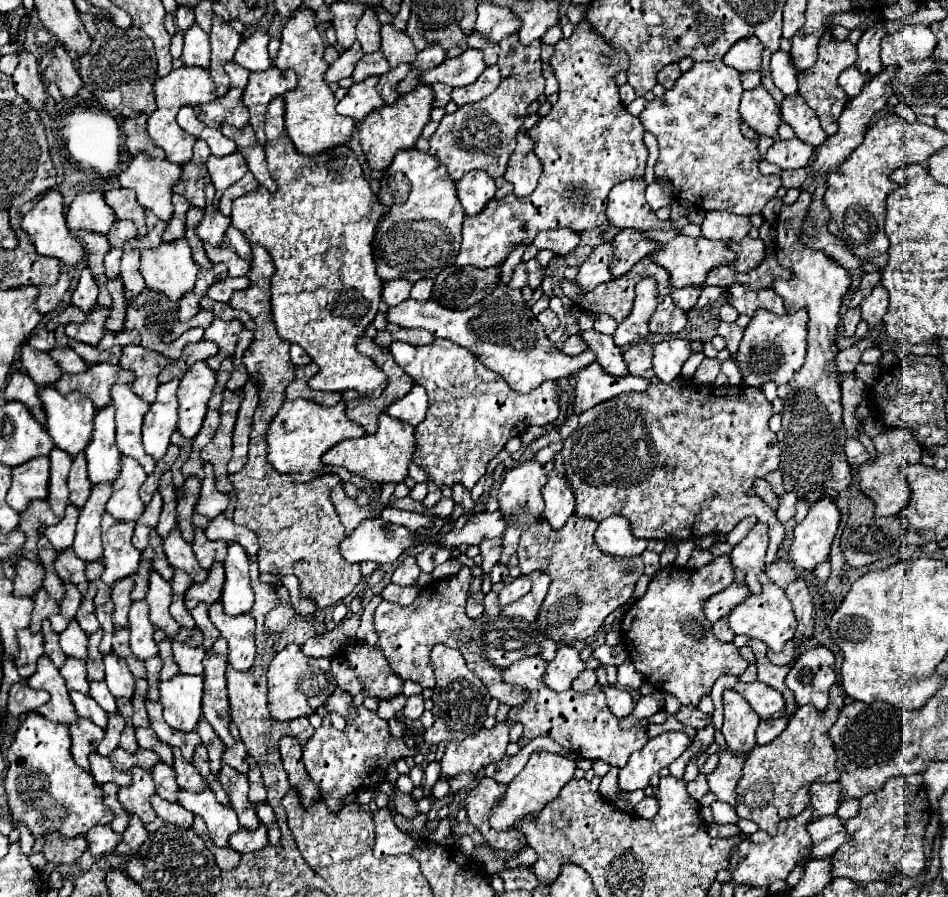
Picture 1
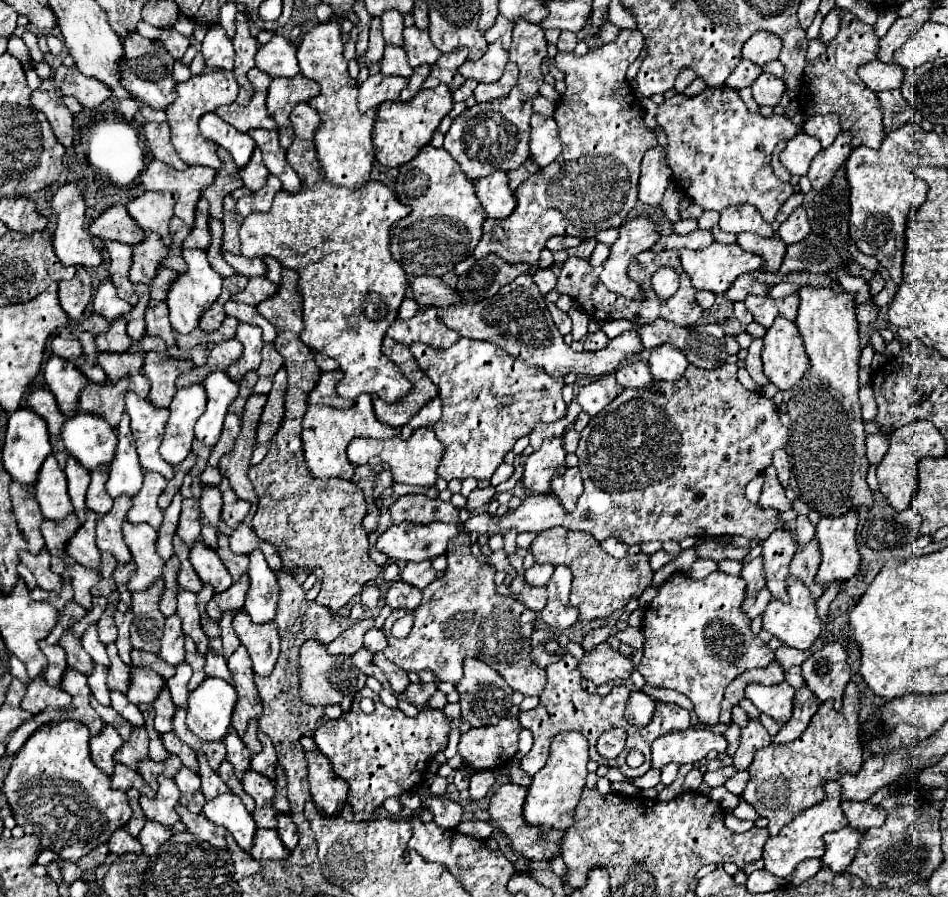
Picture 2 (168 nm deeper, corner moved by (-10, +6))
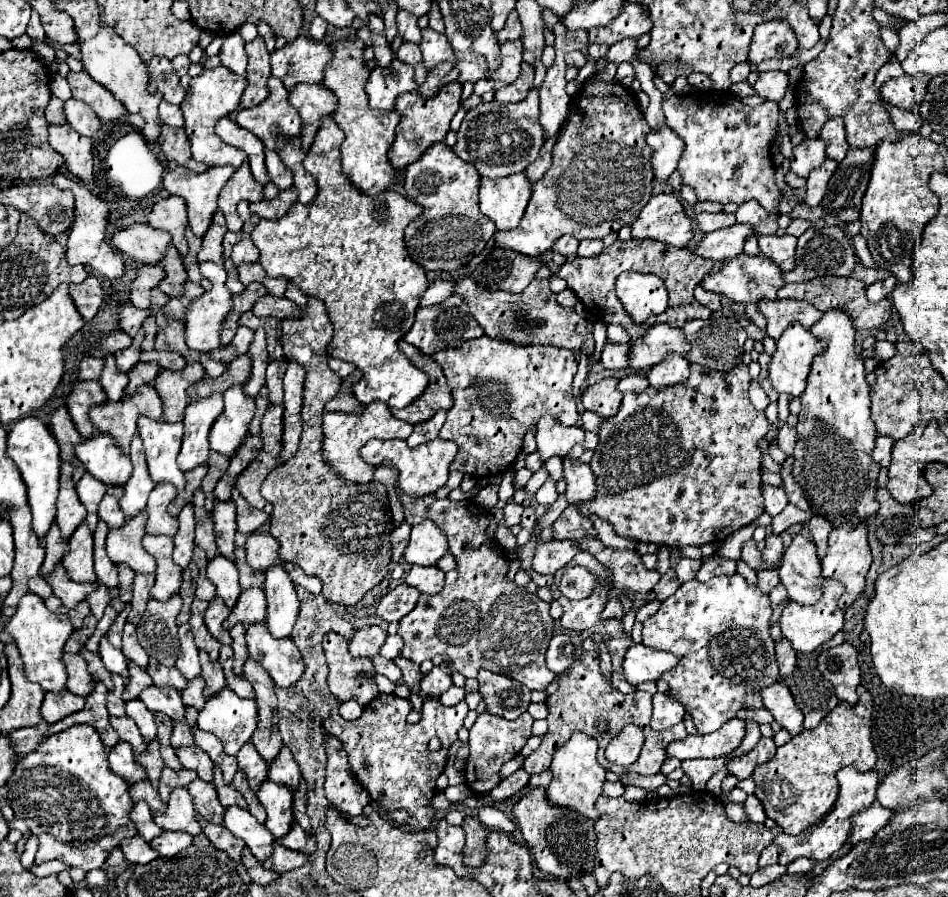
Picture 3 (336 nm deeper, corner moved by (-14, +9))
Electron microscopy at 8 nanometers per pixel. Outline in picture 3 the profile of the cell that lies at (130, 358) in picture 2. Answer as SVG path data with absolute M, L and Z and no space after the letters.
M140 362L140 364L136 364L136 366L132 368L132 372L128 374L130 384L126 386L126 396L134 396L136 388L142 386L142 384L152 384L152 382L156 380L156 376L160 374L160 370L162 370L162 368L160 368L156 362L150 362L150 364Z

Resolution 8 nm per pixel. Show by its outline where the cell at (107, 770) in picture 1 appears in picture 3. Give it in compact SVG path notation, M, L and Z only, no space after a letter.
M142 780L142 782L138 782L138 784L132 784L132 786L130 786L130 796L132 796L134 802L144 800L144 802L150 806L152 812L164 812L164 810L166 810L166 804L160 800L160 796L158 796L158 792L152 788L150 780Z

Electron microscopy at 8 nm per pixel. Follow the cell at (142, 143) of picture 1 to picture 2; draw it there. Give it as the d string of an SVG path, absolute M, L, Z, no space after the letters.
M144 123L144 137L154 155L154 159L164 161L174 169L186 169L188 165L178 157L174 145L170 143L170 129L168 123Z

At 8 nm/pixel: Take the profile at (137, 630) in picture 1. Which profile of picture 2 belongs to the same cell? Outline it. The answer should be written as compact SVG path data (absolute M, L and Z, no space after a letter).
M170 615L164 623L164 635L160 639L158 657L170 665L178 665L184 661L184 639L180 629L180 617Z

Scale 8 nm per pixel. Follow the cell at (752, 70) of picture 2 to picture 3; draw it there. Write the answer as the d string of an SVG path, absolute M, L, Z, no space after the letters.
M742 62L742 64L738 64L738 66L734 66L734 68L730 70L730 82L732 82L732 84L744 82L744 80L748 78L748 74L750 74L750 66L748 66L748 62Z

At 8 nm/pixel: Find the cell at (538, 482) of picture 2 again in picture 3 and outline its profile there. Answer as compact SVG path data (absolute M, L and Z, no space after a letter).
M544 414L536 426L536 442L542 462L550 456L578 460L584 452L584 430L582 426L562 426L558 418Z

